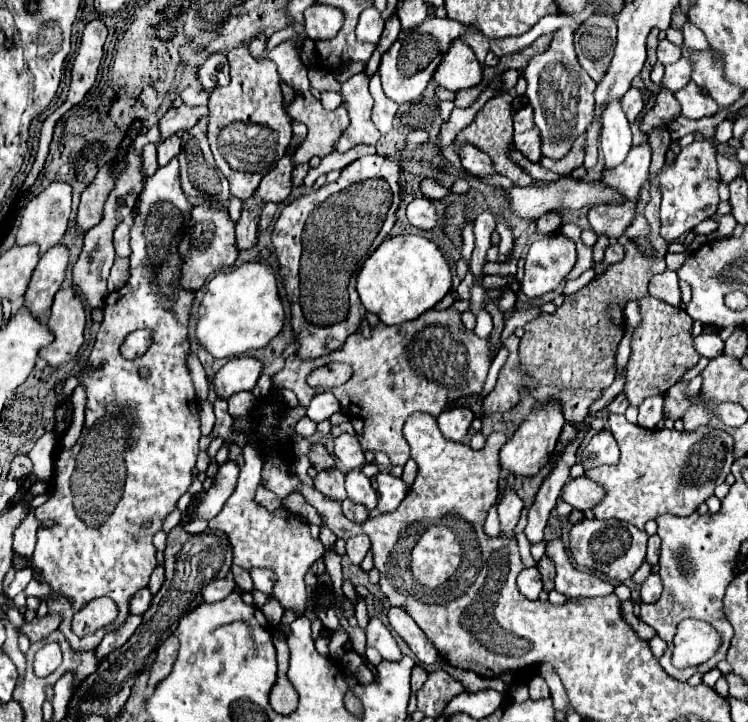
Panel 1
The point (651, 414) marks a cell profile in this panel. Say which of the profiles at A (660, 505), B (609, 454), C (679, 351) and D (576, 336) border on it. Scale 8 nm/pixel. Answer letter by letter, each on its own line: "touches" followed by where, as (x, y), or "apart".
A: touches (645, 427)
B: apart
C: touches (648, 397)
D: apart

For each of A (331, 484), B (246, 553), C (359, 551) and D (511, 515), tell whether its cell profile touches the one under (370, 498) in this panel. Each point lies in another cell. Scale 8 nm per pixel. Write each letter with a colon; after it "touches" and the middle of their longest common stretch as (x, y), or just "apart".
A: touches (344, 485)
B: apart
C: apart
D: apart

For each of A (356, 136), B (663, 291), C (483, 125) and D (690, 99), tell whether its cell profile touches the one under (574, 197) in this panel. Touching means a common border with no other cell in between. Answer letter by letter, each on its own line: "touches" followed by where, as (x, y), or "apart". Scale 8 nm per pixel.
A: apart
B: apart
C: touches (523, 185)
D: apart

